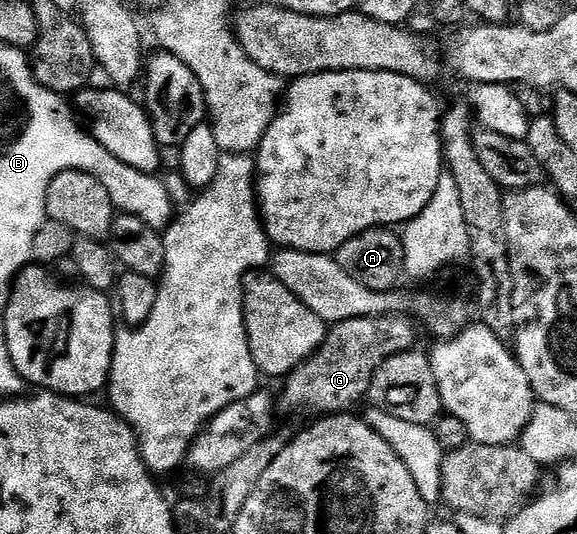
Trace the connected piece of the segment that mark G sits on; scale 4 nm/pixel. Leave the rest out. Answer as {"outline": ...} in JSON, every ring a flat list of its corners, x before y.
{"outline":[[399,313,352,317,333,324,316,353,309,355,295,371,285,376,283,383,286,384,282,387,282,399,280,395,277,400,277,410,287,411,290,415,297,411,311,411,314,417,353,412,354,406,369,396,372,377,380,365,384,365,388,357,396,357,415,346,415,320,405,319,404,316]]}

